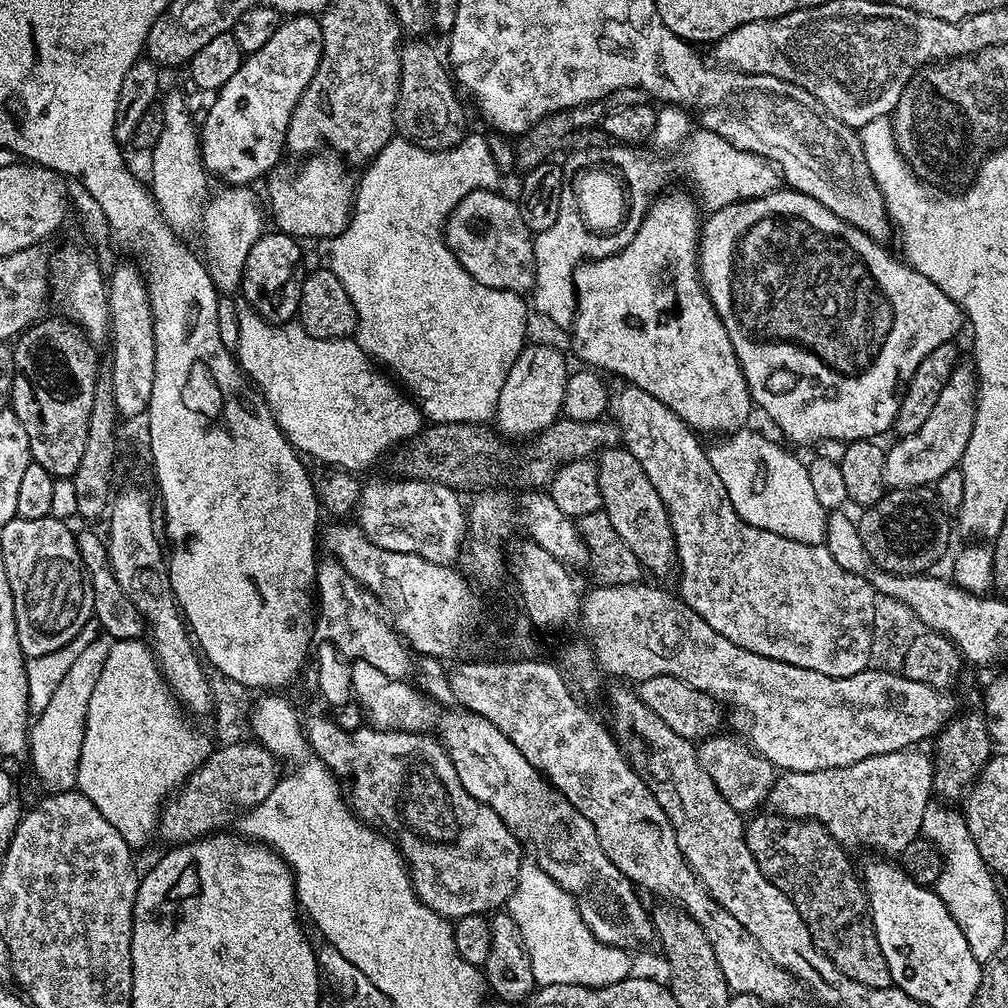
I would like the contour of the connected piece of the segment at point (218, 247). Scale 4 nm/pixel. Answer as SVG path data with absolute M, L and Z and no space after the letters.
M233 185L222 188L209 199L204 210L201 223L201 233L204 232L205 264L211 280L217 291L236 292L241 284L241 276L244 273L246 255L264 233L262 226L262 208L254 194L255 189L247 185Z

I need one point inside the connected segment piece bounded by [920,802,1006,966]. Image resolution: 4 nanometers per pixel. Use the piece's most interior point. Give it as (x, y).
(967, 886)

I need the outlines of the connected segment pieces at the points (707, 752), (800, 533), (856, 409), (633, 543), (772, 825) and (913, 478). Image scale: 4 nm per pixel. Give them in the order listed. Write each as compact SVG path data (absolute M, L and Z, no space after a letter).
M717 734L699 741L695 745L696 757L702 770L710 774L710 782L718 786L718 794L722 794L726 802L730 802L733 810L741 814L755 813L759 809L756 807L767 801L768 791L774 786L778 775L777 769L773 768L772 763L766 758L752 751L743 739L735 735L732 735L733 737L724 735Z
M745 426L739 432L731 433L721 444L707 449L710 466L714 466L714 474L722 478L722 486L726 486L726 494L734 506L734 510L750 526L758 526L762 530L770 530L770 534L778 534L787 540L803 544L823 544L826 538L826 522L829 513L818 503L810 482L808 465L799 460L783 443L775 444L768 436L760 432L751 432Z
M777 190L753 200L740 200L736 204L722 206L722 210L717 212L707 213L702 224L698 255L700 280L718 318L722 318L722 326L726 326L726 334L730 334L730 342L748 383L753 405L759 411L761 408L784 431L783 439L789 445L815 446L821 440L871 440L879 437L879 432L891 429L900 409L900 397L908 387L914 370L918 370L918 362L922 362L922 358L926 358L926 354L930 354L934 346L949 343L953 339L952 335L960 328L960 320L962 324L959 306L946 298L946 294L942 294L942 290L938 290L938 286L934 286L930 278L909 268L903 259L895 260L884 246L870 239L862 230L850 226L842 218L826 210L822 202L801 192Z
M617 446L605 448L595 457L594 463L598 470L598 488L602 490L602 510L610 518L614 530L618 530L622 542L634 550L634 558L638 558L641 569L656 576L668 576L671 572L673 575L678 565L670 514L658 490L654 490L654 482L646 478L642 462L638 462L628 448Z
M779 814L760 815L753 815L744 830L750 854L754 854L754 862L758 862L765 878L778 886L778 890L782 890L782 894L786 894L790 902L794 902L794 910L802 914L802 922L806 922L817 948L828 955L830 962L834 962L834 966L838 966L838 970L842 970L846 978L854 978L854 982L862 982L862 986L871 988L893 987L890 966L886 966L882 946L878 946L878 938L872 925L868 894L864 891L861 877L852 873L849 853L844 845L838 843L817 820L796 820L793 816Z
M967 362L957 364L926 423L914 434L900 436L897 444L885 451L884 482L889 489L932 486L948 470L958 467L974 428L977 387L975 367Z

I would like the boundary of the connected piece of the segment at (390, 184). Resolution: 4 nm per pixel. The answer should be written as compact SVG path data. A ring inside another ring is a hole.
M468 134L452 148L441 152L431 152L418 146L413 140L393 138L364 170L364 177L361 180L359 177L358 185L354 190L352 216L348 220L347 226L337 236L327 237L321 243L324 245L320 248L320 260L324 263L321 265L327 272L334 274L334 278L338 278L338 282L342 282L342 286L346 286L346 294L350 294L350 302L354 302L356 311L354 339L357 346L373 361L381 360L385 364L383 367L410 393L411 399L420 409L425 421L432 424L483 424L491 421L496 415L498 394L502 394L502 382L506 382L506 374L510 374L510 366L514 366L514 358L518 358L518 354L524 349L524 345L529 339L528 312L530 313L530 308L525 297L517 292L494 290L490 286L482 286L482 282L475 280L461 266L456 255L444 243L444 224L454 210L454 206L458 206L458 202L462 202L462 198L466 198L466 194L479 188L496 190L501 187L499 185L500 168L496 165L496 156L492 153L491 146L482 137Z

